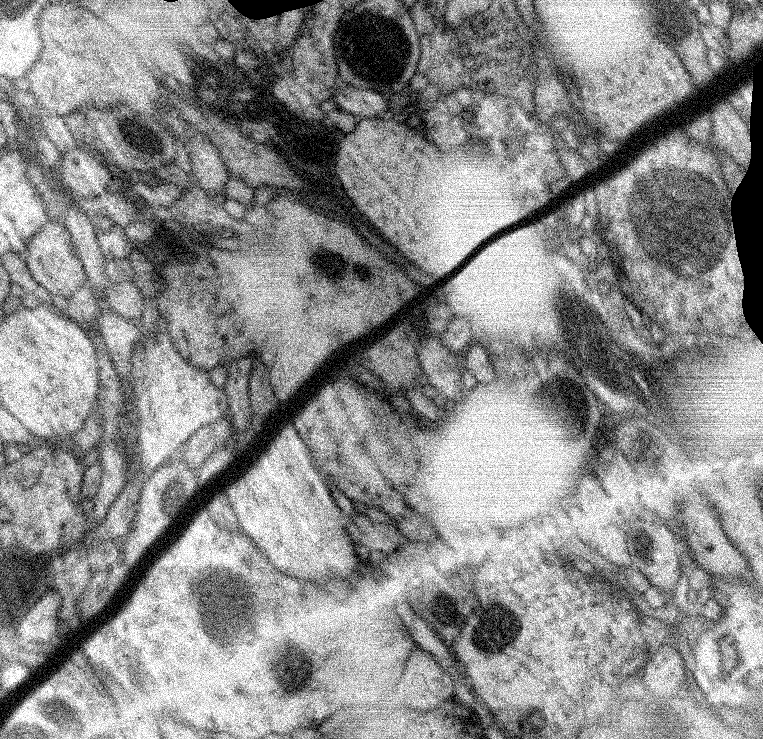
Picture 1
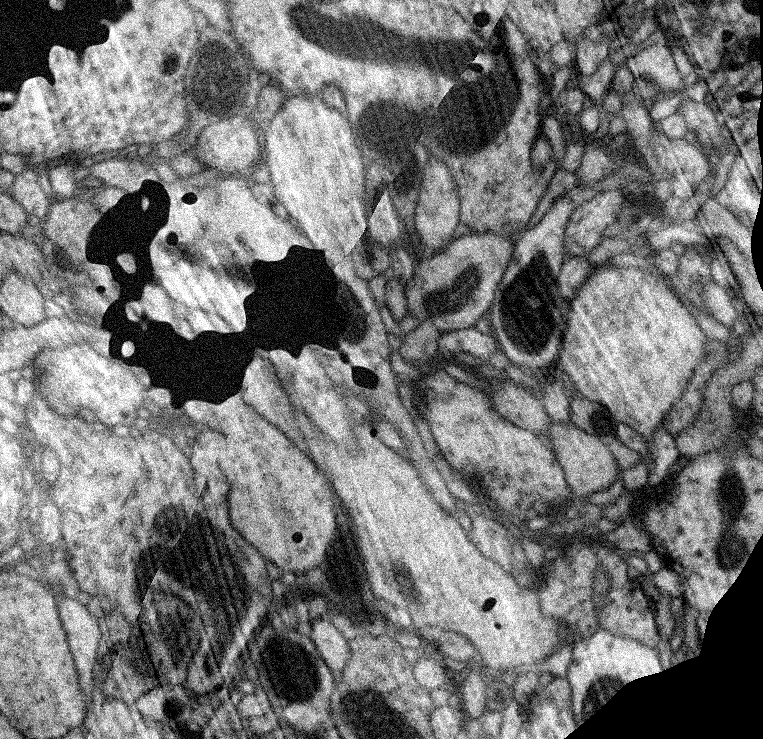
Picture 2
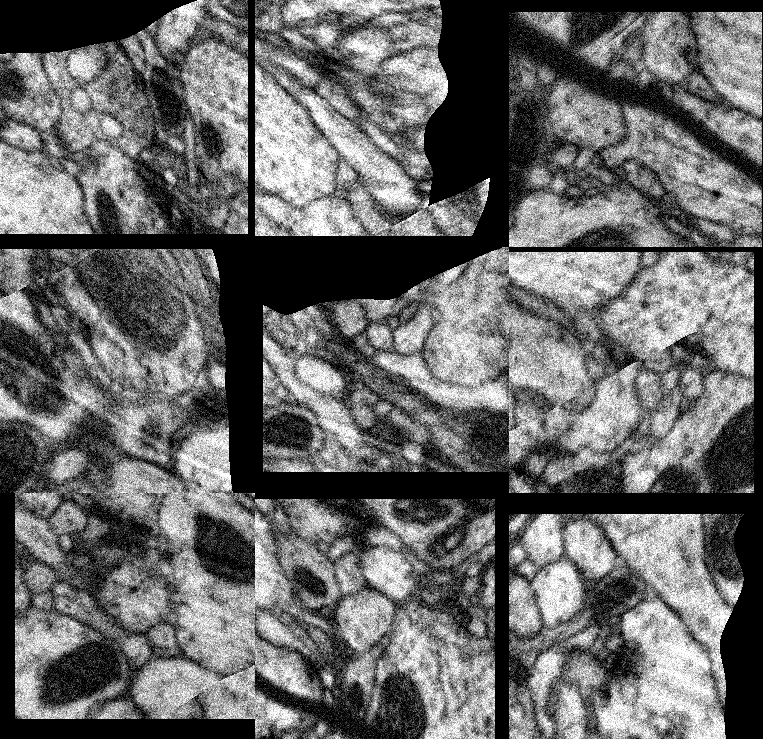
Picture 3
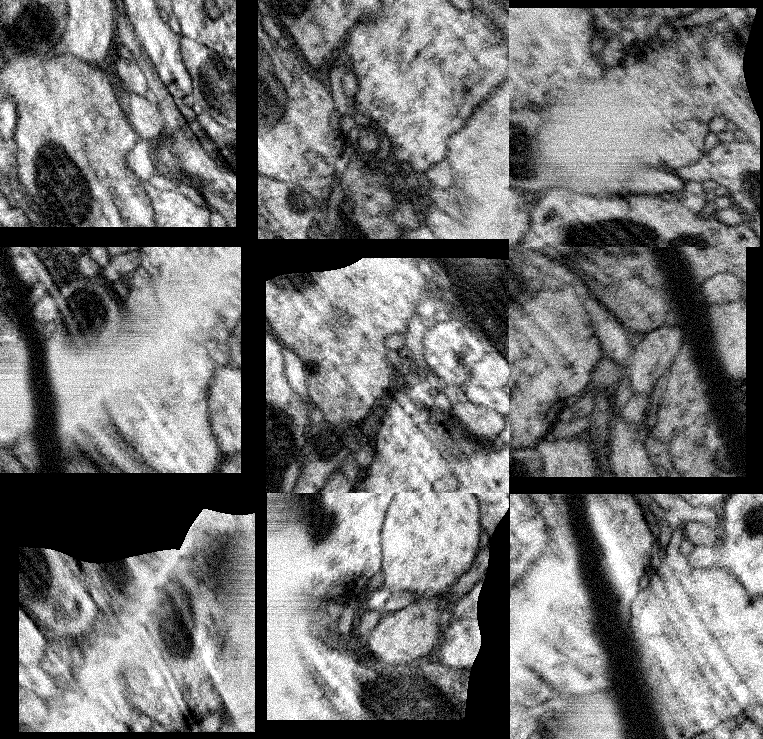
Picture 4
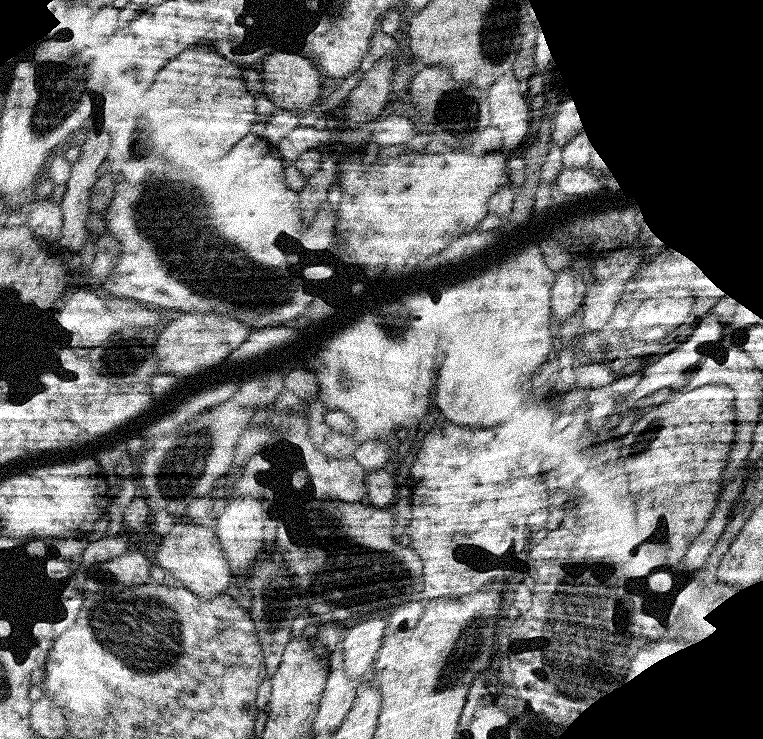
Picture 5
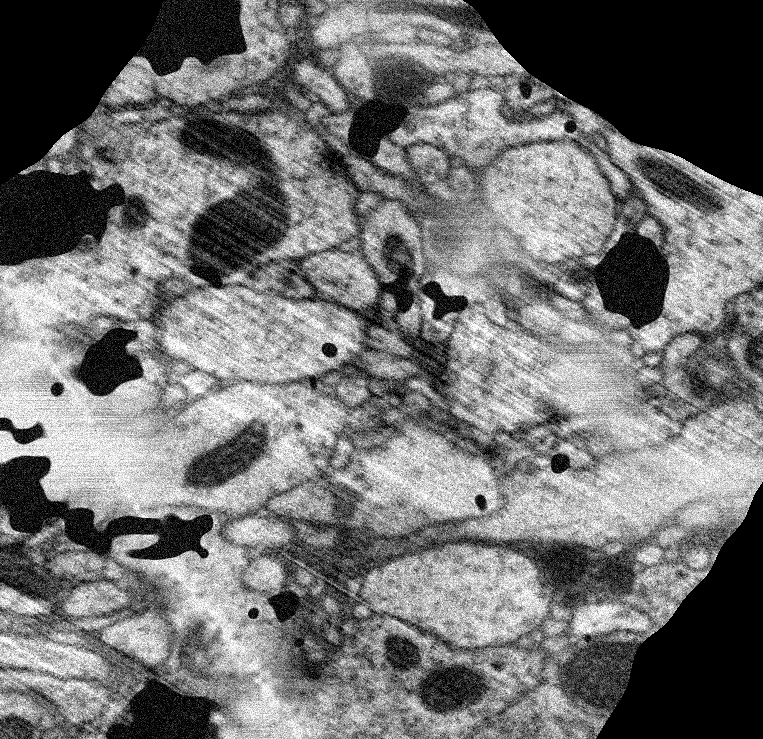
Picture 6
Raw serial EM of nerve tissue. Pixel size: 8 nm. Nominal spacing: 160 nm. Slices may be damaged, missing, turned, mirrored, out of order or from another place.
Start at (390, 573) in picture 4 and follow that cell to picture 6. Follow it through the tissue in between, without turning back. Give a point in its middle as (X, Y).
(552, 198)

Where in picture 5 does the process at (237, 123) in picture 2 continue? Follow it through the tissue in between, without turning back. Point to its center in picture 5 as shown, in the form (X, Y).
(194, 557)

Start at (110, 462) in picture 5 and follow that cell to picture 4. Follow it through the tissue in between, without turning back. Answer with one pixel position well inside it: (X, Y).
(141, 300)

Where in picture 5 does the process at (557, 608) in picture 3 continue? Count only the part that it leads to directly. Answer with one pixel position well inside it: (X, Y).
(336, 701)

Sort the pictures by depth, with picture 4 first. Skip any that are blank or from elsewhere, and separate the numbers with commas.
4, 5, 3, 1, 6, 2

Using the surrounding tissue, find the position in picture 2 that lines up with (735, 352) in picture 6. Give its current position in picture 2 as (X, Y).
(616, 585)

